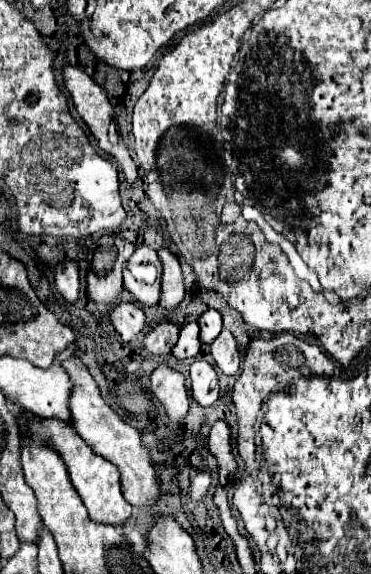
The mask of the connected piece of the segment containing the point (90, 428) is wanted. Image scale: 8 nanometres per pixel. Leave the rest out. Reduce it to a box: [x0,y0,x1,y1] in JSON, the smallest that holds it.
[63,357,159,511]

